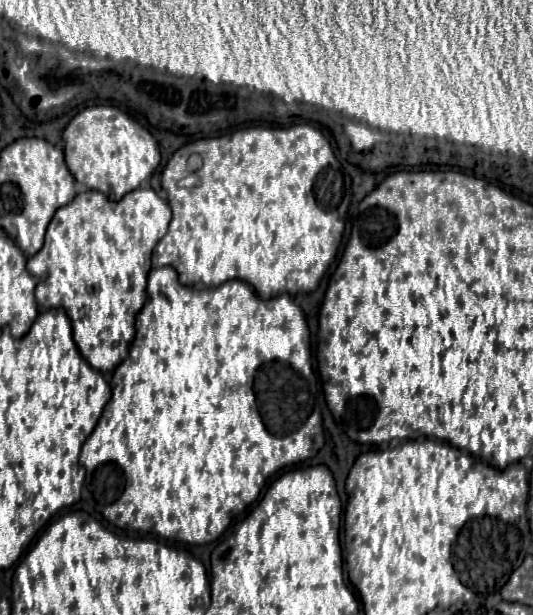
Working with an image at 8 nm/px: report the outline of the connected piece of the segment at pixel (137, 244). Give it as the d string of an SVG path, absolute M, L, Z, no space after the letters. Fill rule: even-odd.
M150 186L128 192L120 202L110 202L102 192L88 190L78 194L70 204L58 208L46 230L42 250L26 264L36 278L36 300L44 310L64 308L72 320L74 342L84 360L98 372L112 372L128 356L136 336L136 316L146 304L146 286L150 274L150 256L158 240L168 232L172 210Z

